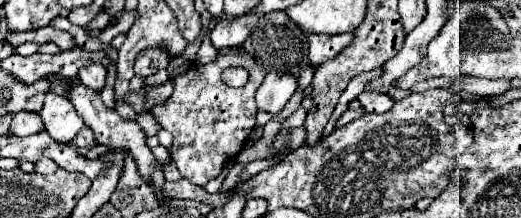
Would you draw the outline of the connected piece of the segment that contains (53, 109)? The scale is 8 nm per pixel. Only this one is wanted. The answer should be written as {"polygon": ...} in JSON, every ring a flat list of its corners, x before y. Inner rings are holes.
{"polygon":[[48,93,40,117,50,137,64,145,70,145,74,137,80,133,80,129,86,125,84,119,76,113,74,105,68,99,54,93]]}

